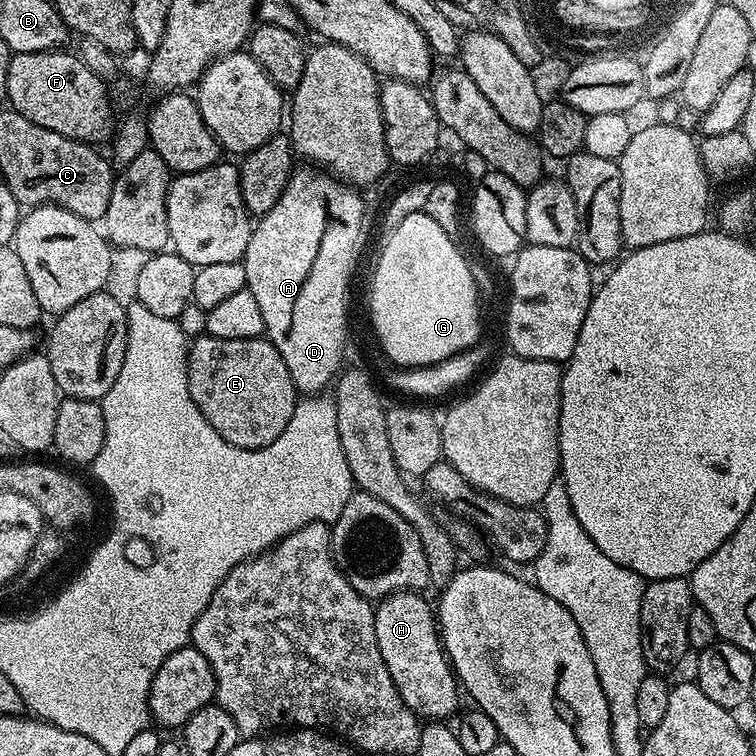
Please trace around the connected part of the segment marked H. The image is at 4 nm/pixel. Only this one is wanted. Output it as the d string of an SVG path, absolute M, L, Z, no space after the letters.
M412 590L393 592L375 605L378 650L382 650L382 662L386 662L386 670L390 670L390 678L394 678L394 686L408 709L425 721L444 722L455 710L461 693L444 654L433 605L431 608L420 596Z

